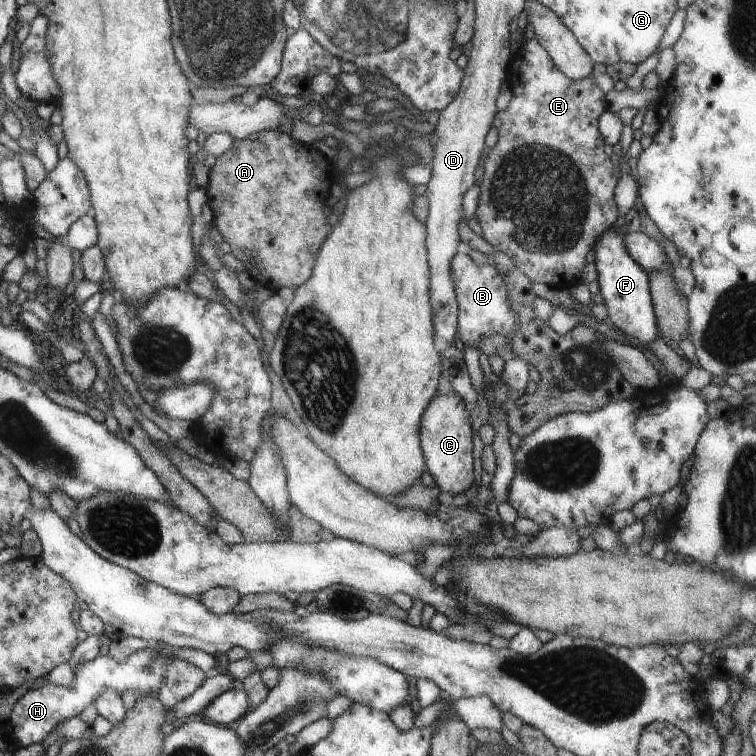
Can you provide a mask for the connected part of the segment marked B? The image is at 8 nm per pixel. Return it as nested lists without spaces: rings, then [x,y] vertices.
[[[455,252],[449,262],[449,274],[453,278],[454,297],[457,301],[457,334],[465,348],[476,348],[481,338],[499,334],[511,338],[517,326],[517,314],[507,302],[507,288],[501,274],[490,265],[475,266],[475,262],[462,252]]]

